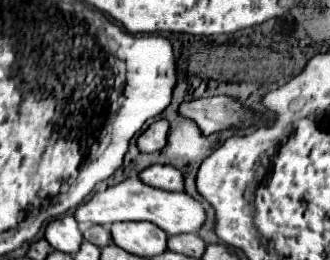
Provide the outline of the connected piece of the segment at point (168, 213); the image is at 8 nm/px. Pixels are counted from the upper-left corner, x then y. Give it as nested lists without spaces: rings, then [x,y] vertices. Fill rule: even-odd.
[[[127,178],[115,186],[109,186],[103,192],[95,192],[93,198],[87,200],[85,204],[81,204],[73,216],[79,220],[79,224],[91,222],[91,224],[101,224],[101,226],[115,224],[115,222],[107,222],[107,218],[123,218],[123,220],[127,220],[127,218],[165,218],[165,220],[149,220],[149,222],[157,224],[169,236],[197,232],[205,220],[203,206],[197,200],[193,200],[189,194],[151,188],[137,178]]]

